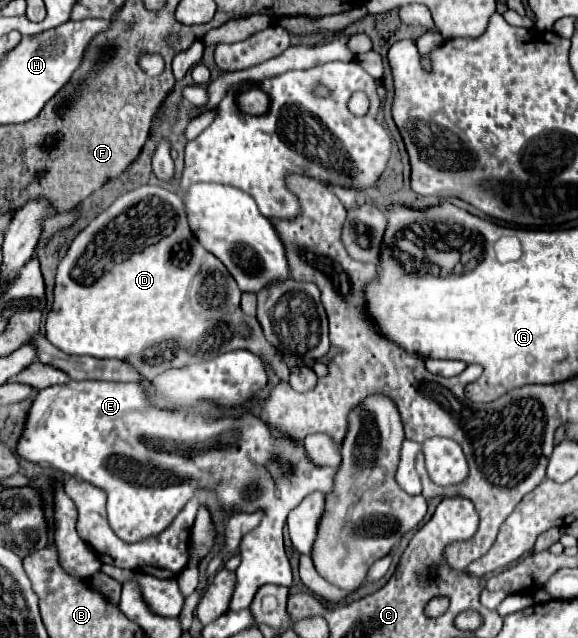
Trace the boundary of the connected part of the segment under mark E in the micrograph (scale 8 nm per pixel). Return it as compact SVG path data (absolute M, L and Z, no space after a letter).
M69 381L43 389L33 401L17 453L31 463L47 463L57 471L103 489L107 493L109 525L125 543L137 543L159 535L199 489L213 491L223 513L263 511L261 523L245 533L239 545L241 565L235 571L237 583L231 599L231 609L235 611L249 607L255 591L265 583L291 585L291 565L283 549L283 527L287 515L315 491L323 493L323 497L331 495L331 491L335 491L337 475L335 467L315 465L303 443L295 443L291 435L275 431L267 421L253 413L213 419L189 409L157 407L149 401L149 393L141 383Z

